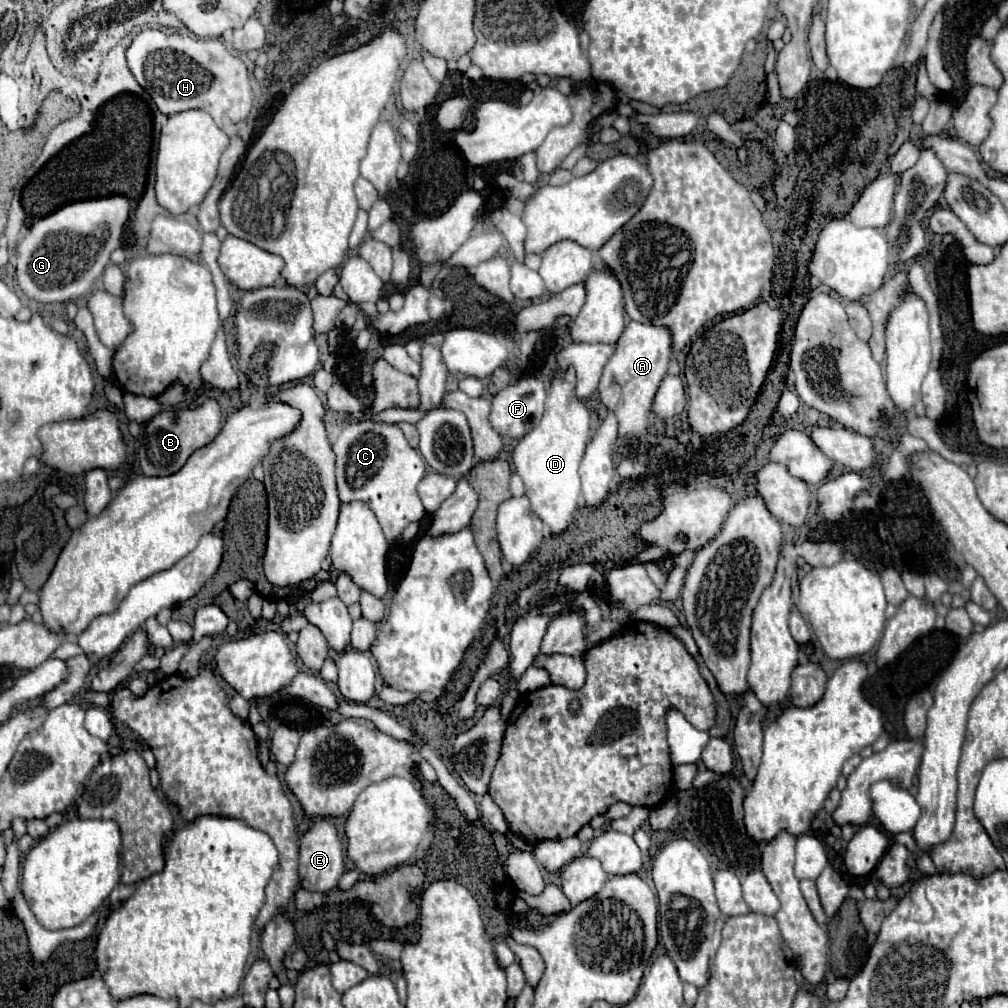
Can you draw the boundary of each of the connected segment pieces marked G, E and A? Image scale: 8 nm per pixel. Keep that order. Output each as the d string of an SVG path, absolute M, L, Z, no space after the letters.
M113 195L113 197L77 201L65 205L53 215L47 215L45 219L39 219L31 227L29 235L19 243L11 261L23 293L41 303L65 303L85 297L91 291L91 285L103 275L103 269L109 265L111 251L115 251L121 245L121 233L129 217L129 211L131 211L129 201L123 195Z
M317 819L313 827L303 835L301 839L301 849L299 849L299 877L301 877L301 887L307 891L319 891L319 893L329 893L335 889L339 877L343 875L343 845L337 837L337 829L331 823L331 819Z
M631 321L623 335L617 341L617 351L609 359L603 369L603 377L599 383L599 401L615 413L619 421L619 439L639 439L649 433L649 413L653 407L655 393L659 389L661 379L667 373L667 365L671 359L671 335L665 327L649 327L637 321Z

